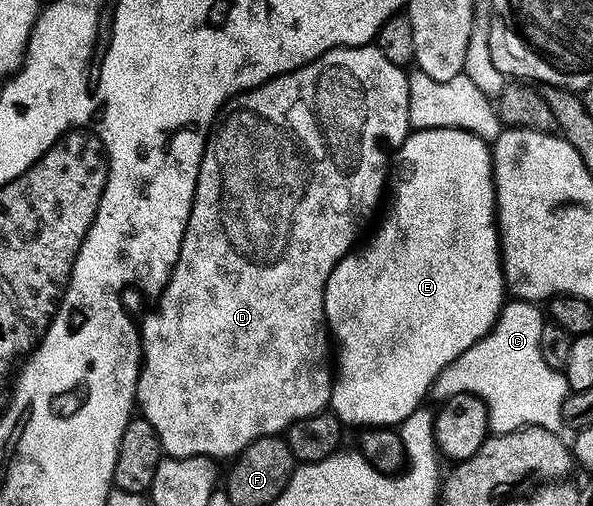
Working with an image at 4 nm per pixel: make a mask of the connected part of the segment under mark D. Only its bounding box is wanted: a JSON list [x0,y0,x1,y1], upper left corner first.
[135,44,411,459]

